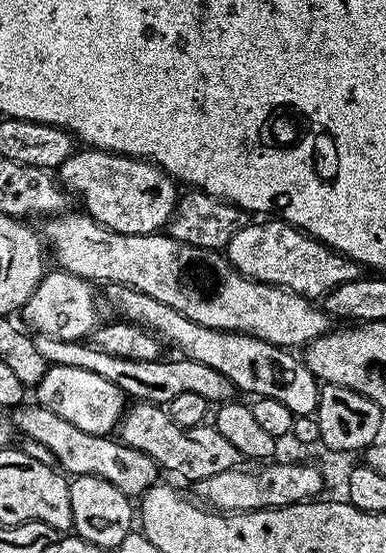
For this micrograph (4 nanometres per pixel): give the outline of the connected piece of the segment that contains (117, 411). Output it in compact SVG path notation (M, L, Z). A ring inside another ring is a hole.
M51 365L42 377L40 384L34 389L35 402L41 407L50 409L50 413L58 413L62 421L70 421L74 429L82 429L82 433L111 436L120 426L126 410L126 396L118 389L118 385L110 385L106 377L97 377L86 369L78 369L71 365Z

